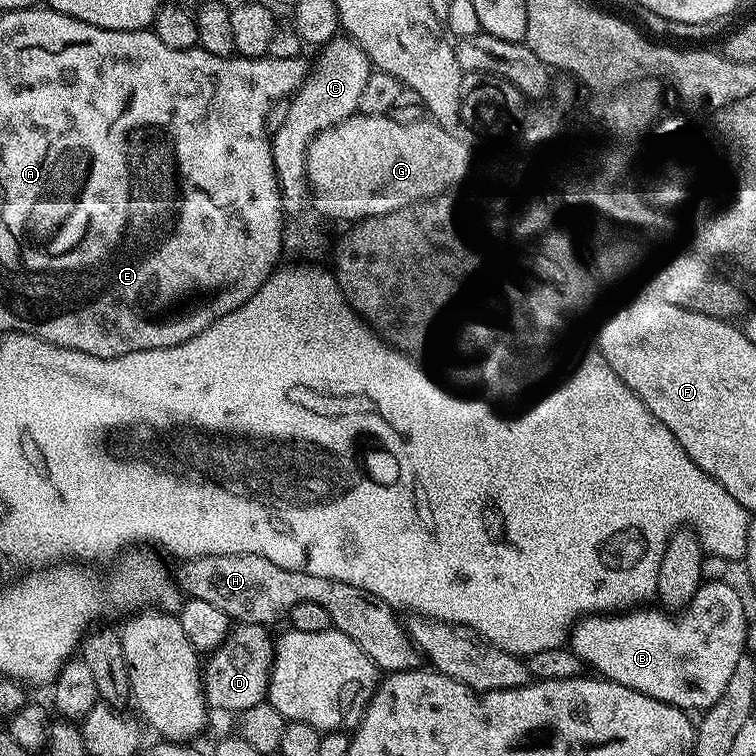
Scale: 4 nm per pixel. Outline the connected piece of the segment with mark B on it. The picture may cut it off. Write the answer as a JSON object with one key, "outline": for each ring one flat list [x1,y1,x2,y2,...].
{"outline":[[721,582,719,584,701,583,700,589,694,594,692,601,686,607,679,609,675,614,668,610,661,610,659,607,648,608,652,606,637,606,631,610,625,610,619,614,593,614,584,617,582,620,576,621,575,628,570,633,570,651,580,659,581,665,593,668,597,677,605,680,613,680,622,686,626,686,630,690,638,690,642,694,646,694,655,700,661,700,667,704,673,704,675,708,685,710,703,710,714,706,714,702,718,702,718,697,722,695,722,690,726,690,726,686,730,682,730,677,734,674,734,666,738,666,738,658,745,655,746,649,746,630,750,619,749,613,744,613,744,600,731,588,731,583]]}

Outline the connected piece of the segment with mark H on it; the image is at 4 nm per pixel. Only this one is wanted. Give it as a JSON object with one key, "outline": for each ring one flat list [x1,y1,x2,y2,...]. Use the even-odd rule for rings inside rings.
{"outline":[[209,554,206,556,199,556,193,560,185,560,179,565,180,569,175,569,174,579,183,595,185,597,191,598,193,600,201,600,202,602,210,602,214,606,218,606,218,610,222,610,222,614,228,616,229,621,239,622,242,624,263,624,265,626,272,626,272,623,276,619,287,617,289,610,294,606,298,606,298,602,318,602,318,606,323,606,326,610,326,614,330,614,332,619,332,627,336,629,337,632,346,634,346,638,354,638,354,642,358,642,358,646,363,650,369,658,371,658,377,668,380,669,381,673,391,674,394,672,410,672,419,669,422,664,422,657,420,655,420,649,416,647,408,638,408,633,406,631,405,625,396,618,397,613,388,604,384,604,380,601,378,597,374,594,370,594,366,590,358,590,358,586,350,586,346,582,338,582,337,580,331,580,330,578,318,578,317,576,310,576,307,572,299,572,298,569,286,570,285,568,279,568,274,566,274,562,269,562,267,558,258,558,258,554,222,554,217,556,215,554]]}

